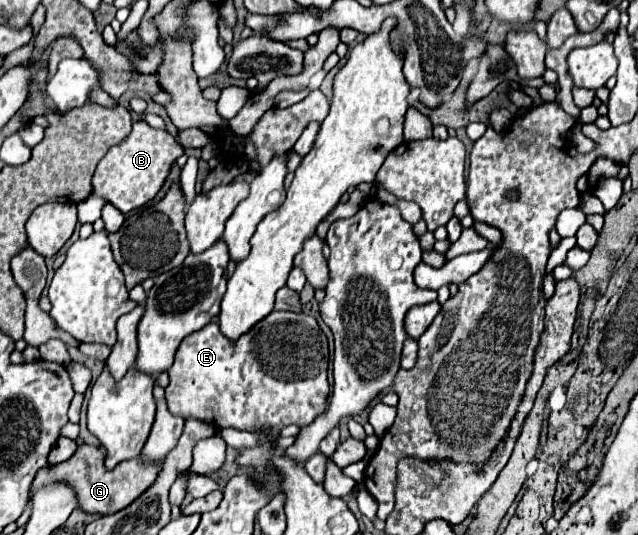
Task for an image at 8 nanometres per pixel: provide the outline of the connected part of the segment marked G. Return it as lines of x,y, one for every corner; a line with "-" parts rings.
79,445
75,455
71,455
67,461
59,463
53,469
41,469
33,481
33,489
39,489
43,485
49,485
53,481
65,481
77,491
79,507
87,513
99,513
109,515
125,509
131,505
141,493
145,493
157,479
161,471
161,463
149,463
145,459
129,459
119,463
113,471
105,469
105,447
91,447
91,445

